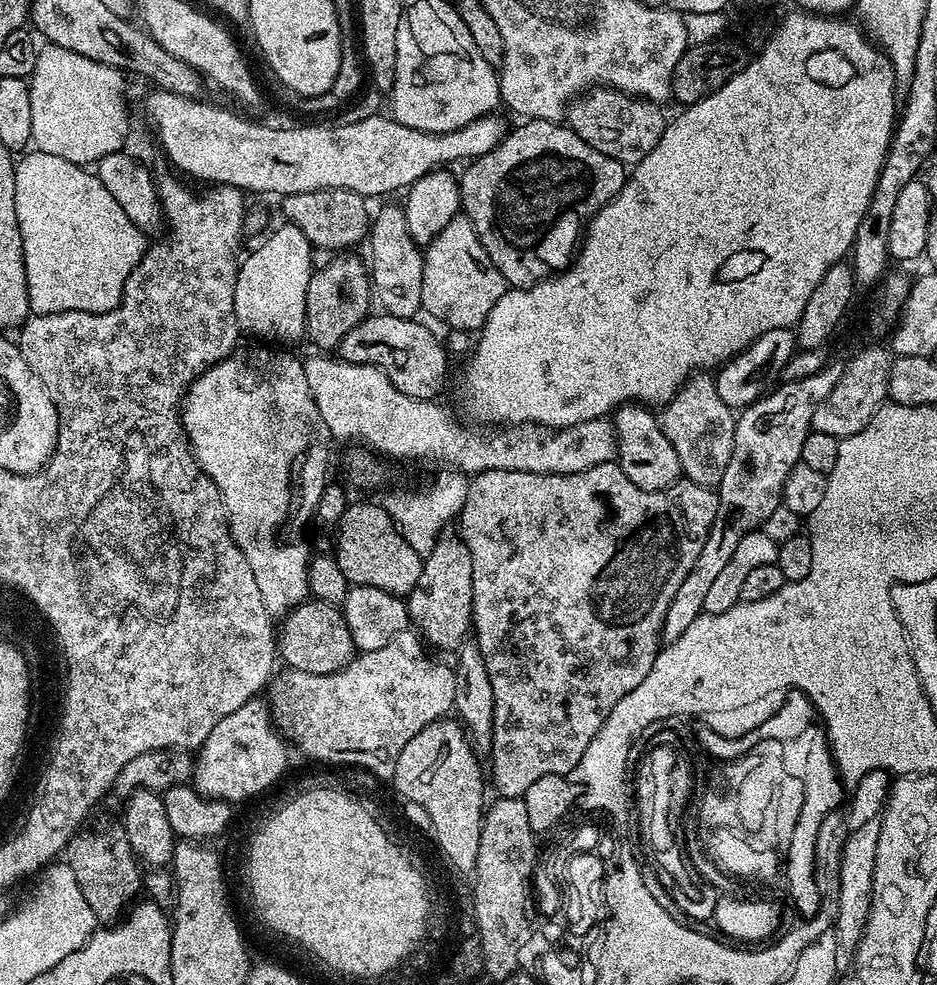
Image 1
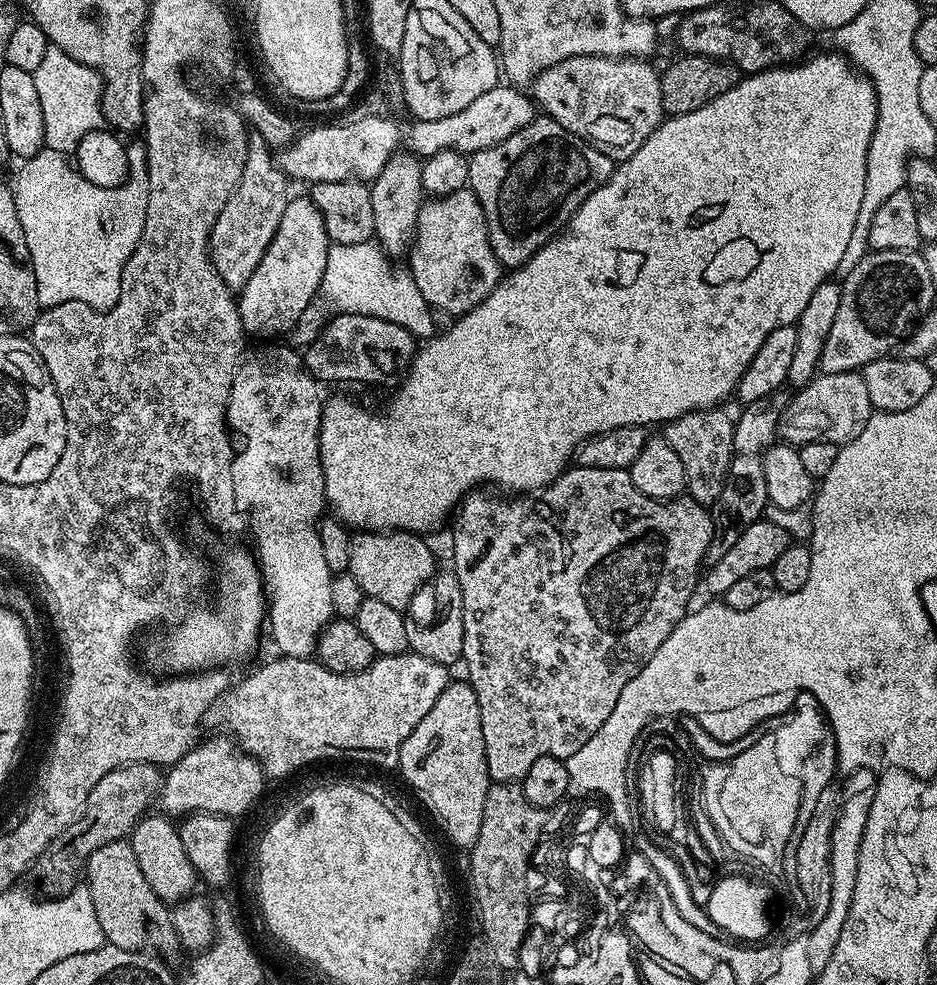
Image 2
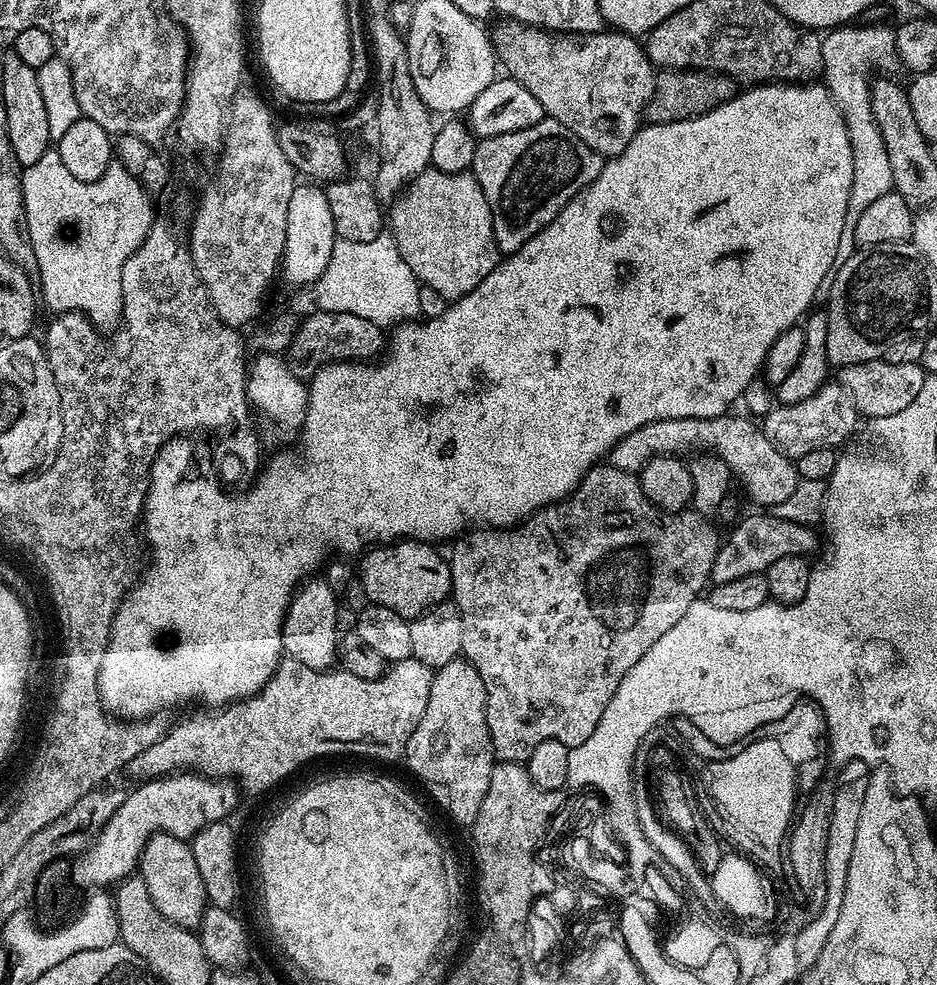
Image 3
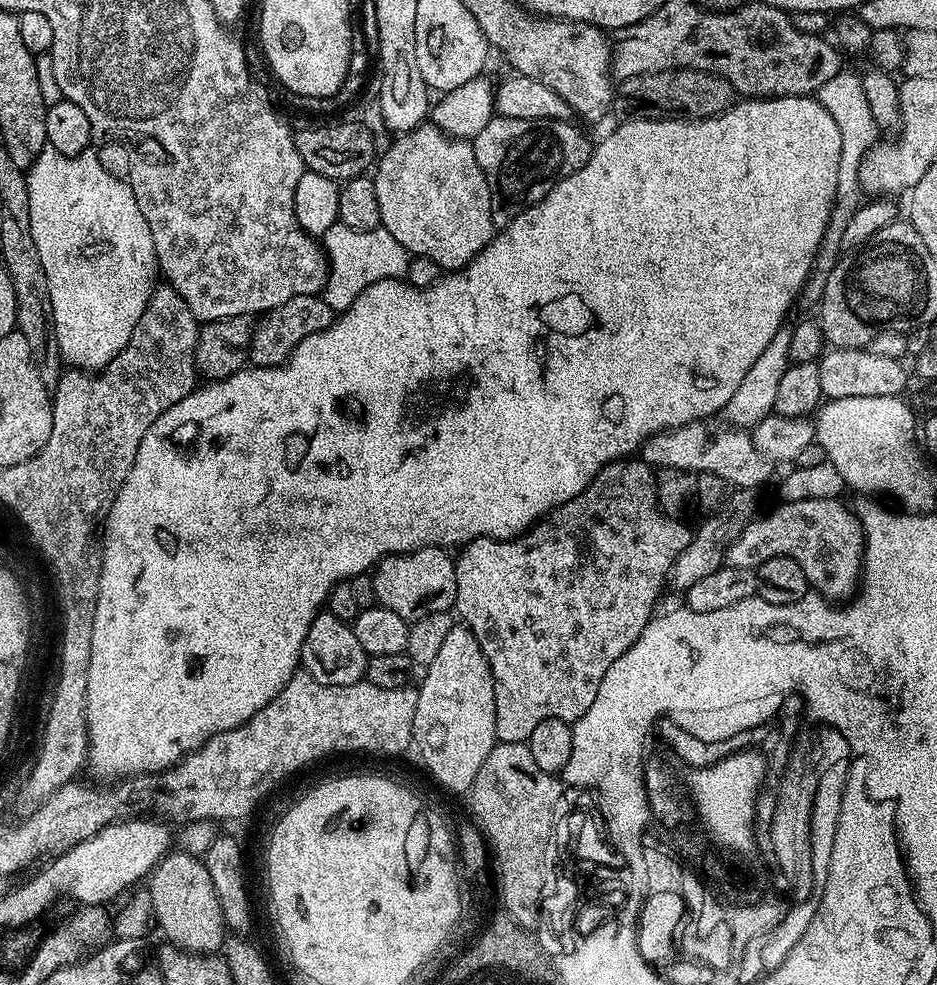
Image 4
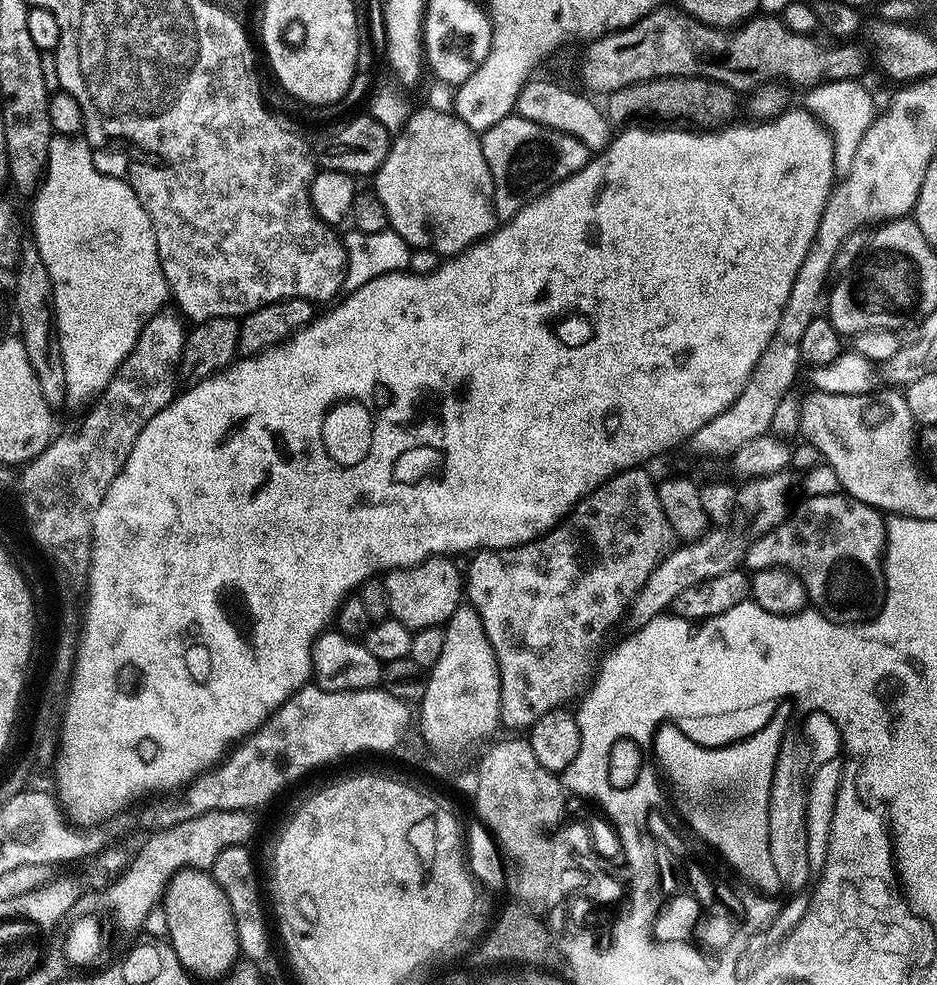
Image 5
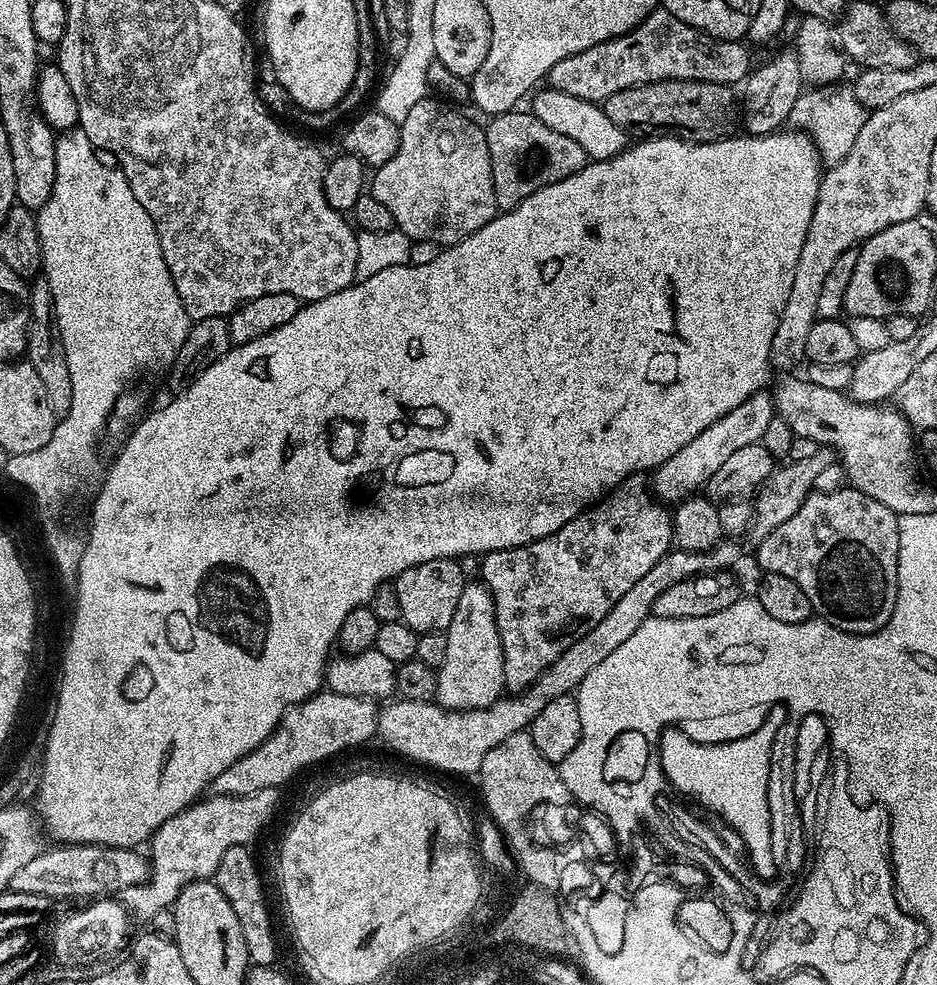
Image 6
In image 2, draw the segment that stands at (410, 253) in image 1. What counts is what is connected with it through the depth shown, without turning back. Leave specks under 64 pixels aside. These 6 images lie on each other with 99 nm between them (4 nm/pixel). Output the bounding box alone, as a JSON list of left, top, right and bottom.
[370,154,425,258]

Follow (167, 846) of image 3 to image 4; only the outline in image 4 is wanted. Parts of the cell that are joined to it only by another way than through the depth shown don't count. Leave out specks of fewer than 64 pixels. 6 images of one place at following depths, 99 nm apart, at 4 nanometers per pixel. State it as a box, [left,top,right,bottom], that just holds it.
[146,850,226,953]

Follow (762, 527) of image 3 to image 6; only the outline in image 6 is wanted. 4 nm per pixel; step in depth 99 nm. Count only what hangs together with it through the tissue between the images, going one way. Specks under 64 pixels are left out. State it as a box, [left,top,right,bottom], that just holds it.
[756,486,900,636]

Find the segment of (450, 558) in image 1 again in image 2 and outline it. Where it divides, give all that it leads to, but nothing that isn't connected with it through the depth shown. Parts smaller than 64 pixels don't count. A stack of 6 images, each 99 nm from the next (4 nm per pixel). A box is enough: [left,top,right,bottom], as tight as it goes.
[404,571,464,666]

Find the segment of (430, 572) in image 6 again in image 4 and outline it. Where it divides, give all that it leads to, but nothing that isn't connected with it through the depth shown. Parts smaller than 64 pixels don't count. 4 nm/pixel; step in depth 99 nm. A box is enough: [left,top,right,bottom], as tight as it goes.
[371,547,456,622]

